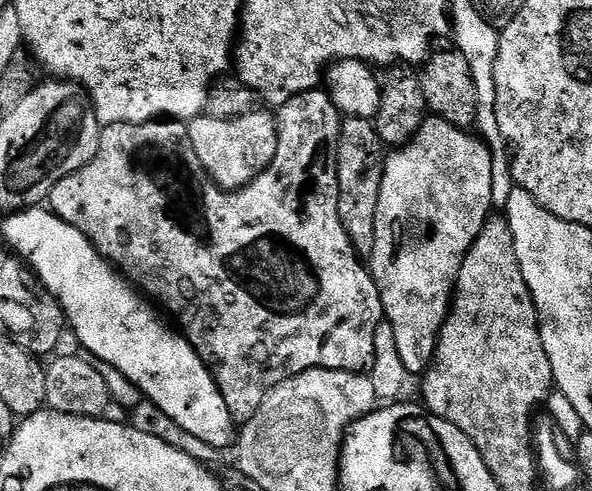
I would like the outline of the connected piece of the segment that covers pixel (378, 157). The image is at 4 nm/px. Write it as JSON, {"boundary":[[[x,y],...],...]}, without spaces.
{"boundary":[[[346,117],[342,122],[342,135],[338,144],[338,202],[340,223],[348,231],[348,239],[363,259],[369,259],[376,247],[376,207],[380,207],[380,183],[384,175],[388,147],[380,139],[373,120],[369,117]]]}

